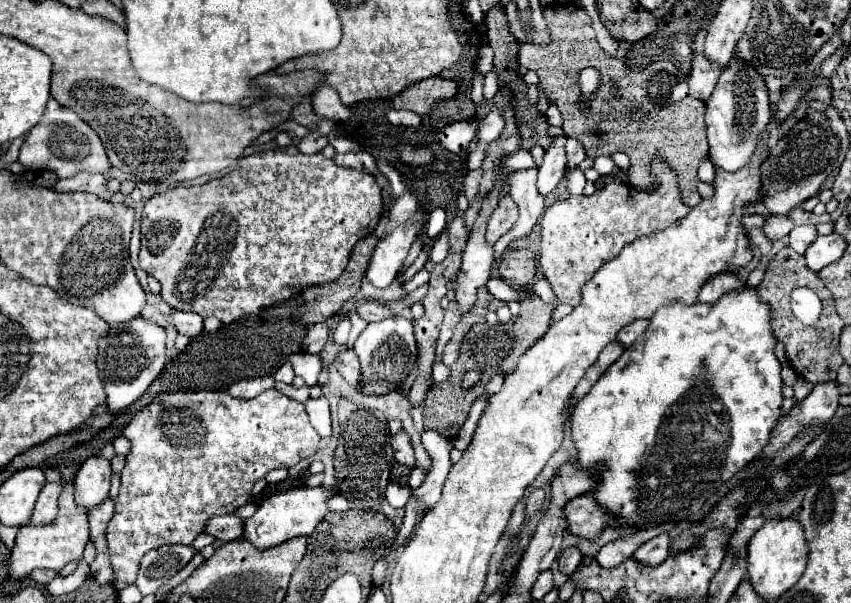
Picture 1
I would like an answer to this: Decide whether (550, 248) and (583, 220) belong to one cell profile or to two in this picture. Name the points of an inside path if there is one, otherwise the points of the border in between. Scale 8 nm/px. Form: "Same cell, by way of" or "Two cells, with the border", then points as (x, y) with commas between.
Same cell, by way of (568, 222)

